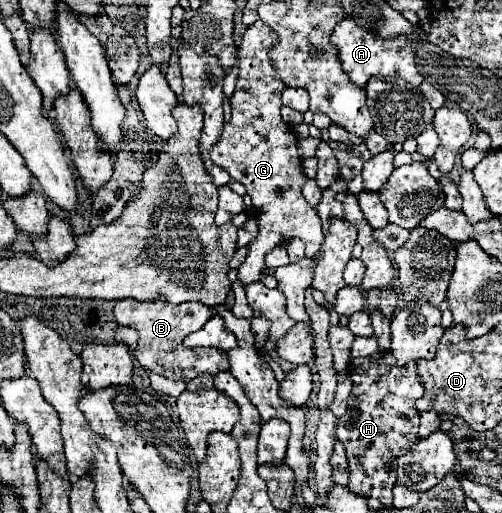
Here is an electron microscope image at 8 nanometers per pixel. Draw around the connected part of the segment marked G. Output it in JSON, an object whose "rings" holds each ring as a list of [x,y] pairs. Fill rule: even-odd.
{"rings":[[[257,20],[245,31],[245,35],[243,35],[243,43],[241,43],[241,49],[239,49],[239,75],[237,75],[237,89],[235,89],[235,95],[233,95],[233,99],[231,99],[231,121],[225,125],[225,129],[223,129],[223,133],[221,133],[221,139],[219,139],[217,145],[213,145],[213,149],[211,149],[211,159],[215,161],[215,165],[223,167],[223,169],[225,169],[225,171],[235,179],[235,181],[239,181],[239,183],[247,189],[247,195],[251,197],[253,207],[255,207],[255,211],[257,211],[259,235],[251,241],[251,245],[249,245],[249,255],[247,255],[245,263],[237,269],[237,279],[239,279],[241,283],[245,283],[245,285],[261,281],[261,275],[265,275],[265,255],[267,255],[267,253],[269,253],[277,243],[285,243],[285,241],[289,241],[291,237],[299,237],[299,239],[307,245],[307,257],[313,257],[313,255],[321,249],[321,243],[323,243],[323,231],[321,231],[321,221],[319,221],[319,217],[317,217],[317,211],[311,209],[309,203],[301,197],[301,185],[303,185],[307,179],[305,179],[305,175],[303,175],[301,157],[299,157],[299,153],[297,153],[297,135],[295,134],[295,131],[289,131],[289,125],[287,125],[287,123],[283,121],[283,117],[281,117],[281,93],[283,93],[285,85],[281,83],[281,77],[277,75],[277,71],[275,71],[275,67],[273,67],[273,63],[271,63],[271,57],[269,57],[269,51],[275,47],[277,42],[278,37],[275,32],[261,20]]]}

